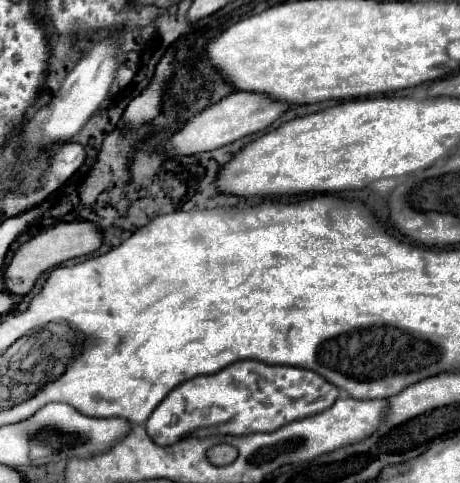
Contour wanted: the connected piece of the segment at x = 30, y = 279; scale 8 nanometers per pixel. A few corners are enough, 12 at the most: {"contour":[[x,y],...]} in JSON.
{"contour":[[59,222],[15,250],[5,292],[101,246],[95,224]]}

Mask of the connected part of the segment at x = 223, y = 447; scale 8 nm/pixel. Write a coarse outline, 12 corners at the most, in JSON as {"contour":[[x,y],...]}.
{"contour":[[229,444],[209,450],[209,462],[229,464],[237,458],[237,450]]}

